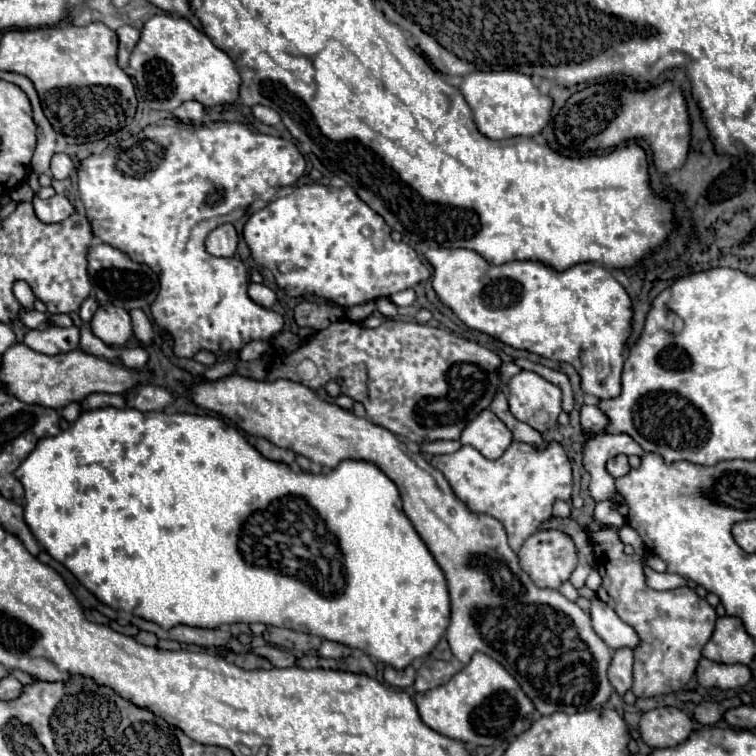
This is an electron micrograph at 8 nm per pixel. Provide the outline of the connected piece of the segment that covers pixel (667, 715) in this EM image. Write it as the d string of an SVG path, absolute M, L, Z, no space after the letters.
M665 706L643 714L639 732L647 746L669 748L683 744L689 738L689 734L693 732L693 722L685 712L673 706Z

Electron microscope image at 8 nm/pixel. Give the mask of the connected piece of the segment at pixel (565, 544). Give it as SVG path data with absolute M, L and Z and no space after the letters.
M539 530L517 552L521 568L539 588L559 588L577 566L573 540L559 530Z

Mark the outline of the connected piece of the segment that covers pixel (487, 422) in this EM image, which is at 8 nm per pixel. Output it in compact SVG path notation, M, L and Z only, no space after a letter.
M491 410L481 412L481 416L471 420L461 434L461 444L473 446L489 460L501 458L511 442L511 430Z

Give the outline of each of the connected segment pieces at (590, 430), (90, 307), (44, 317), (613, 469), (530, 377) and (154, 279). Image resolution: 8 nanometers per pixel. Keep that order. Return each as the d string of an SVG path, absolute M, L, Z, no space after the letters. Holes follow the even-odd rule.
M583 406L581 408L581 428L587 434L599 434L607 426L607 416L597 406Z
M87 298L87 300L83 302L79 314L81 314L81 320L83 320L85 324L89 324L89 320L93 318L93 314L95 314L95 310L97 310L97 306L99 306L99 304L97 304L95 298Z
M21 308L19 320L21 320L27 328L39 328L39 330L49 328L49 314L41 314L41 312L37 312L37 310L25 310L25 308Z
M615 456L613 460L609 460L609 464L607 464L607 470L609 470L609 474L613 476L613 478L621 478L621 476L625 476L631 468L629 468L629 462L627 462L627 456Z
M521 370L517 376L509 380L507 396L509 396L511 414L517 420L533 426L539 432L545 432L555 426L557 416L561 412L561 390L543 376ZM537 412L547 414L545 424L541 424L535 418Z
M95 242L89 248L87 258L89 258L89 278L91 278L91 286L97 298L103 298L103 294L107 294L107 300L115 306L119 306L121 302L125 310L139 308L147 316L151 316L149 308L159 294L159 276L147 264L139 264L131 260L125 252L103 242Z

